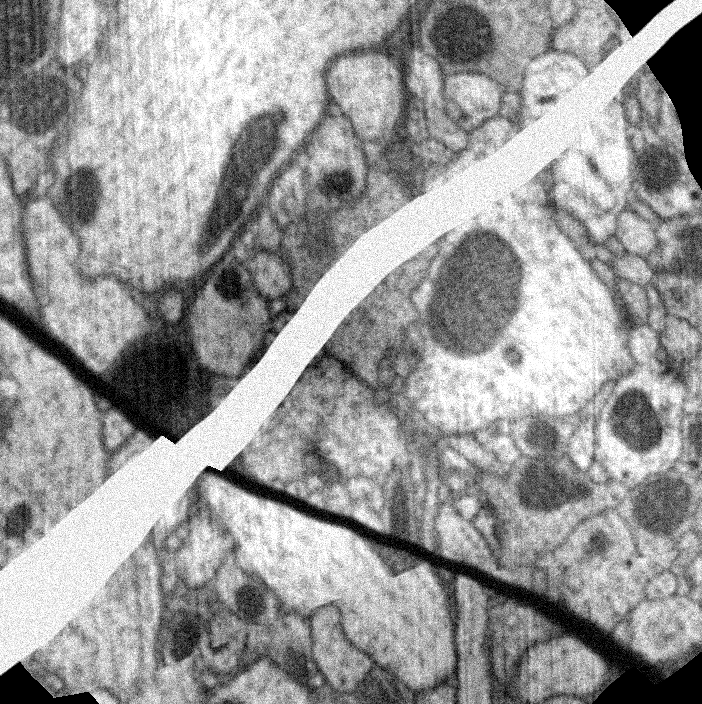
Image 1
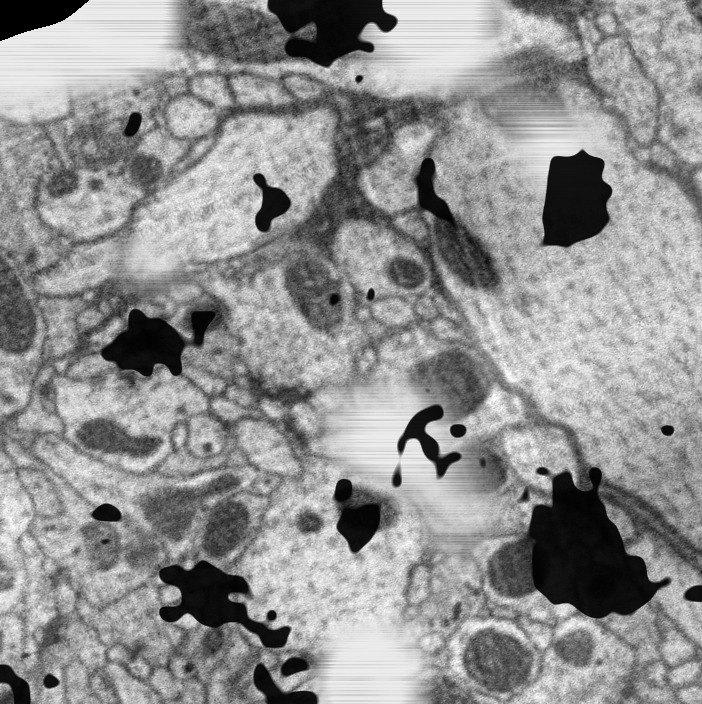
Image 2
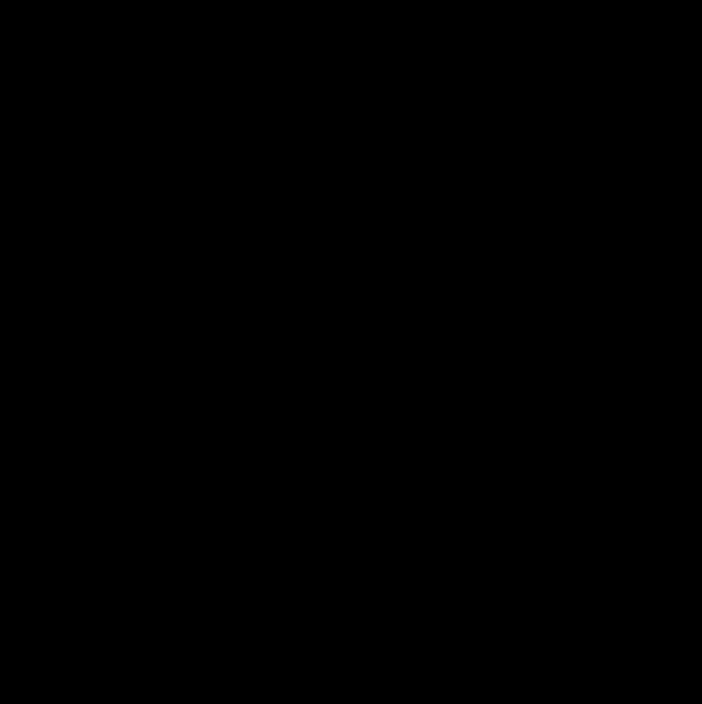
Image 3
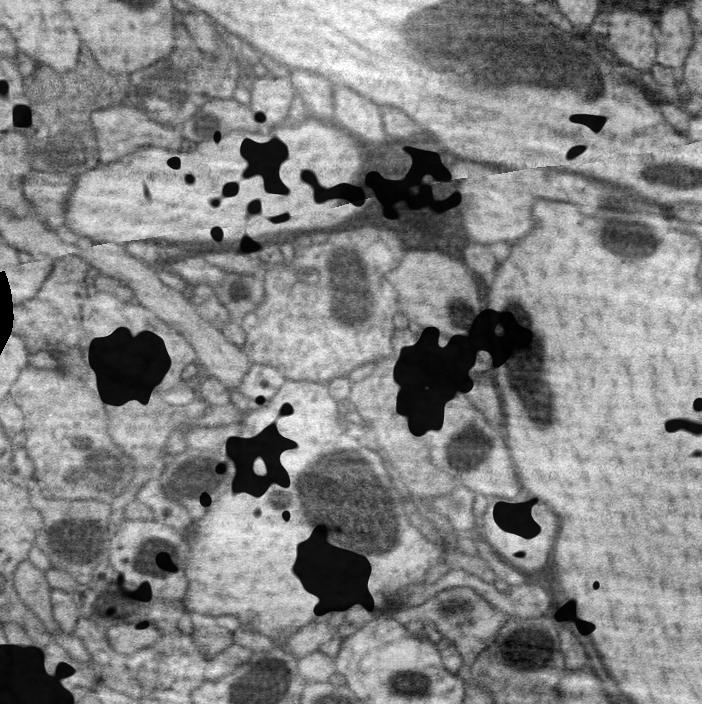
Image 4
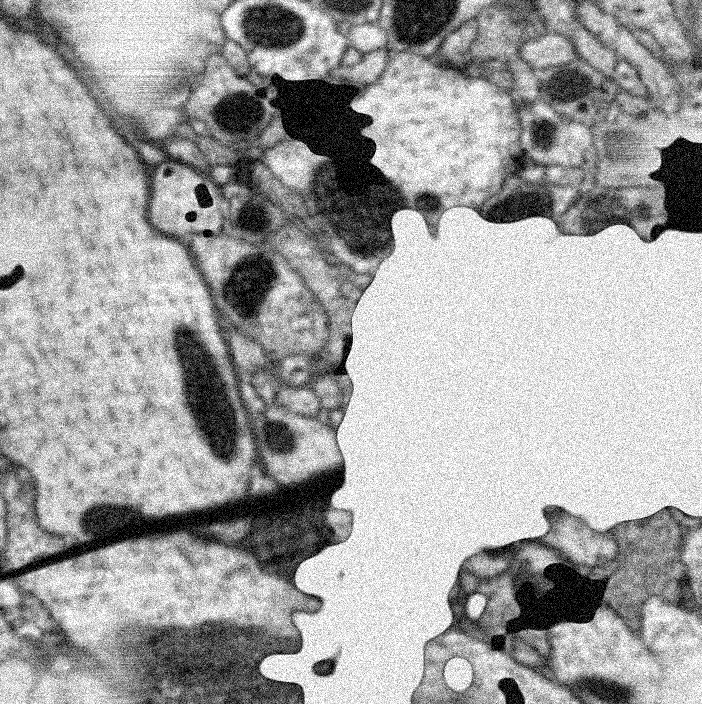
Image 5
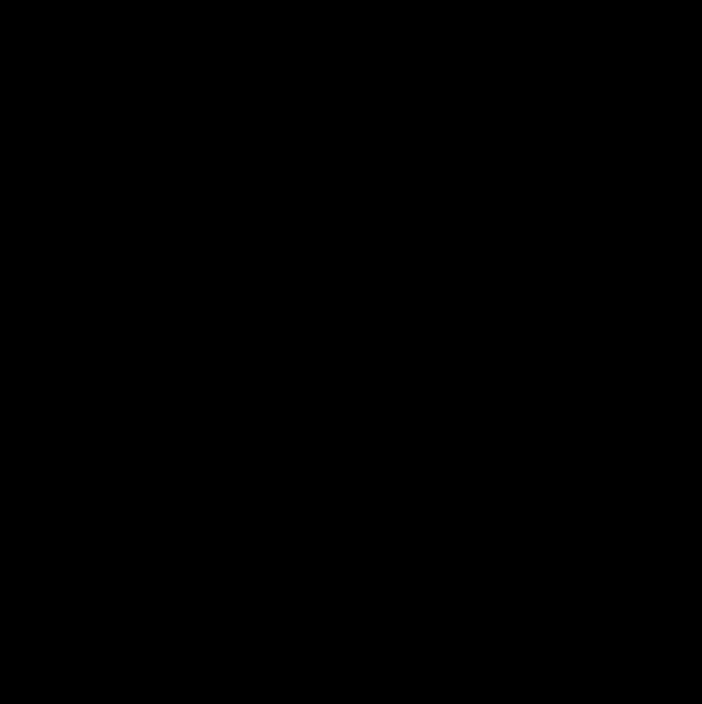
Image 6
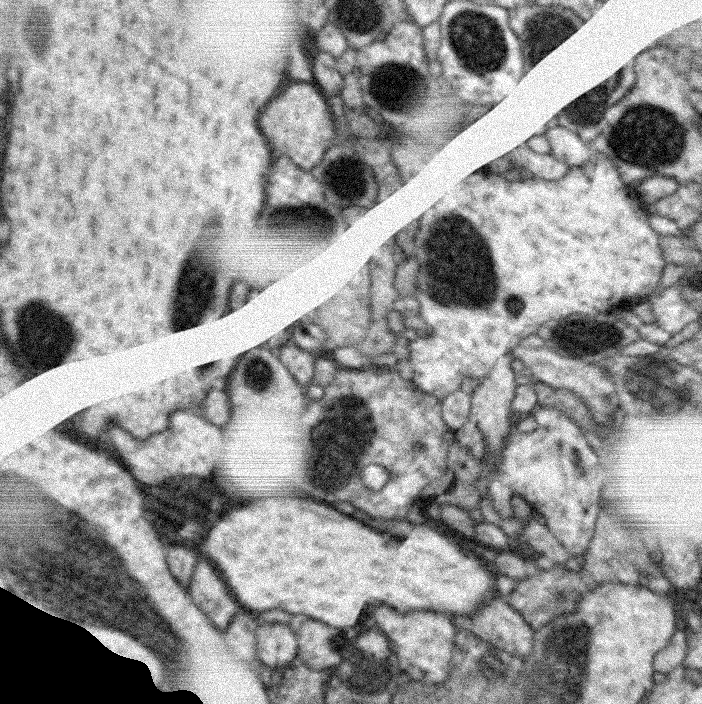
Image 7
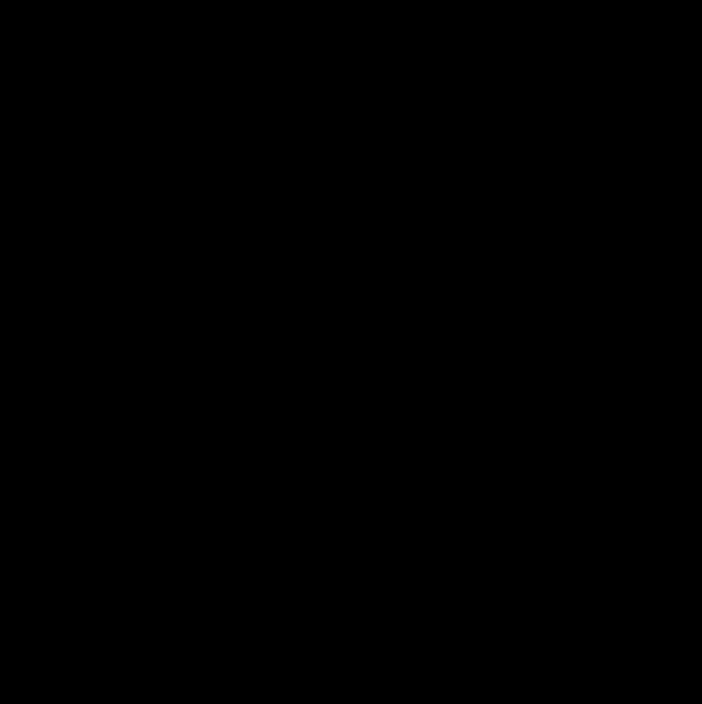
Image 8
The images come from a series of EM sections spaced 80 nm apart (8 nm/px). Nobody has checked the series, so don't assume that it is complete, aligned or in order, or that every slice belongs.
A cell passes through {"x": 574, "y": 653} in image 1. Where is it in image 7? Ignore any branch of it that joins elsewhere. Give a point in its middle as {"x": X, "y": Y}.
{"x": 591, "y": 671}

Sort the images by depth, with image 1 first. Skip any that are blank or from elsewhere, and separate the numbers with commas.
1, 4, 5, 7, 2

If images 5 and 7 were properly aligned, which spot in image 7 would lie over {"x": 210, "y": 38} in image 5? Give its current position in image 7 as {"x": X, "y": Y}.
{"x": 421, "y": 14}

